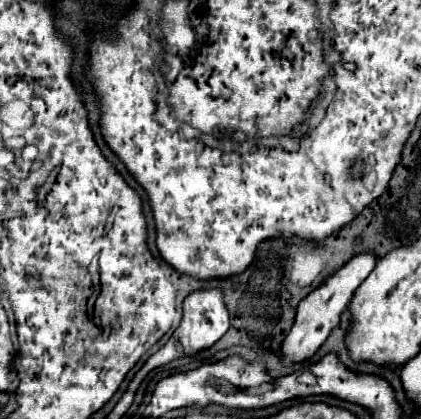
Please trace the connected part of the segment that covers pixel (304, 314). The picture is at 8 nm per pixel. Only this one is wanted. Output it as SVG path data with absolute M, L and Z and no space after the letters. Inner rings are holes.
M374 251L354 255L346 265L342 265L338 271L334 271L318 289L314 289L310 295L306 295L300 301L294 327L282 343L282 353L288 361L310 359L320 349L320 345L328 339L330 331L340 323L340 315L348 307L348 303L352 301L356 289L362 285L362 281L376 267L376 261L378 261L378 255L374 255Z

